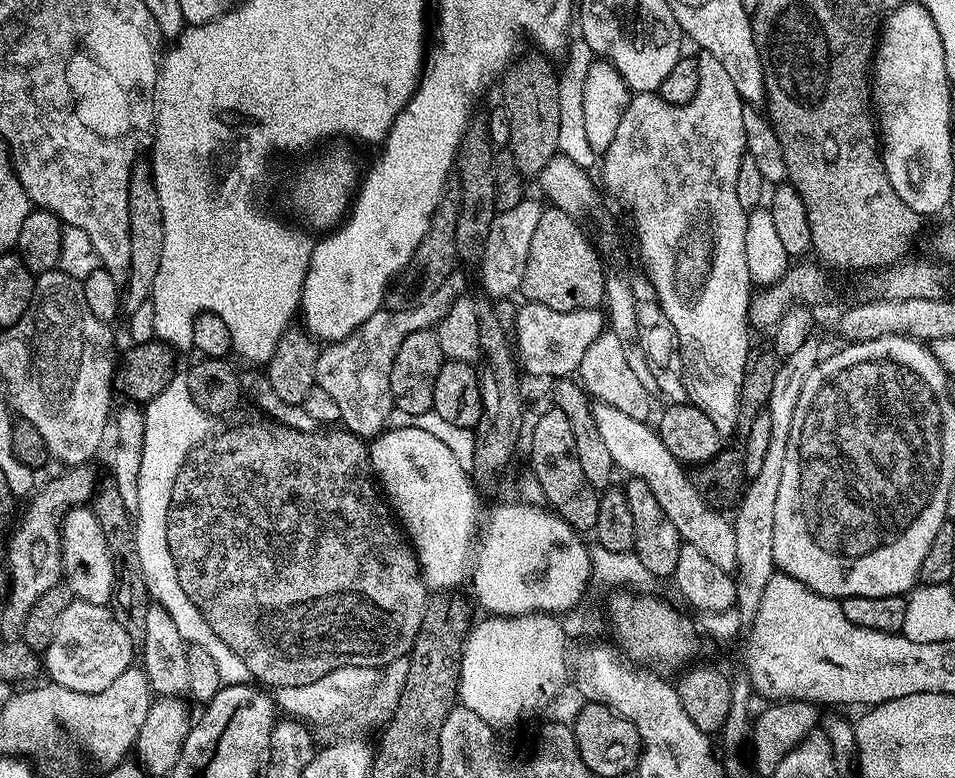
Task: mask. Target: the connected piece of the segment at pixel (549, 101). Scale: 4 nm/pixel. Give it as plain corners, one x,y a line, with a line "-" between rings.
532,60
515,65
503,79
502,106
510,121
508,150
526,178
537,177
557,155
560,127
560,100
557,71
550,70
547,61

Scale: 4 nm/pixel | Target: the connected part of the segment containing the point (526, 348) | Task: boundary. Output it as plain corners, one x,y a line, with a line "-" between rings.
524,302
519,305
514,331
514,348
518,353
519,363
523,371
532,376
552,376
551,378
568,378
579,369
582,354
586,354
586,346
594,342
606,330
606,316
600,308
587,308
586,310
550,310
550,306

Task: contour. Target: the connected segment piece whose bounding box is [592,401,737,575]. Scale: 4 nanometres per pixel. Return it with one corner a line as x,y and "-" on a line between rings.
597,401
592,404
595,425
609,451
613,465
633,479
646,482
658,500
674,528
678,530
681,541
697,547
710,562
724,573
731,575
736,570
736,536
733,523
716,512
686,474
687,469
666,449
659,433
643,420
631,418
614,406
606,406

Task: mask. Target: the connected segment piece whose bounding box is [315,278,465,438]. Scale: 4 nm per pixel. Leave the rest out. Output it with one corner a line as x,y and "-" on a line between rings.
456,278
434,290
434,294
430,294
430,298
426,298
426,302
414,310
381,310
370,314
370,318
366,318
356,332
350,333
345,340
329,343
325,347
328,349
324,348
319,353
315,387
326,390
326,394
334,397
340,415
339,423
347,431
361,438
375,438
385,431
394,413
390,370
394,367
394,354
398,354
398,346
402,346
402,342
406,342
414,330
439,324
453,300
464,291
463,282

